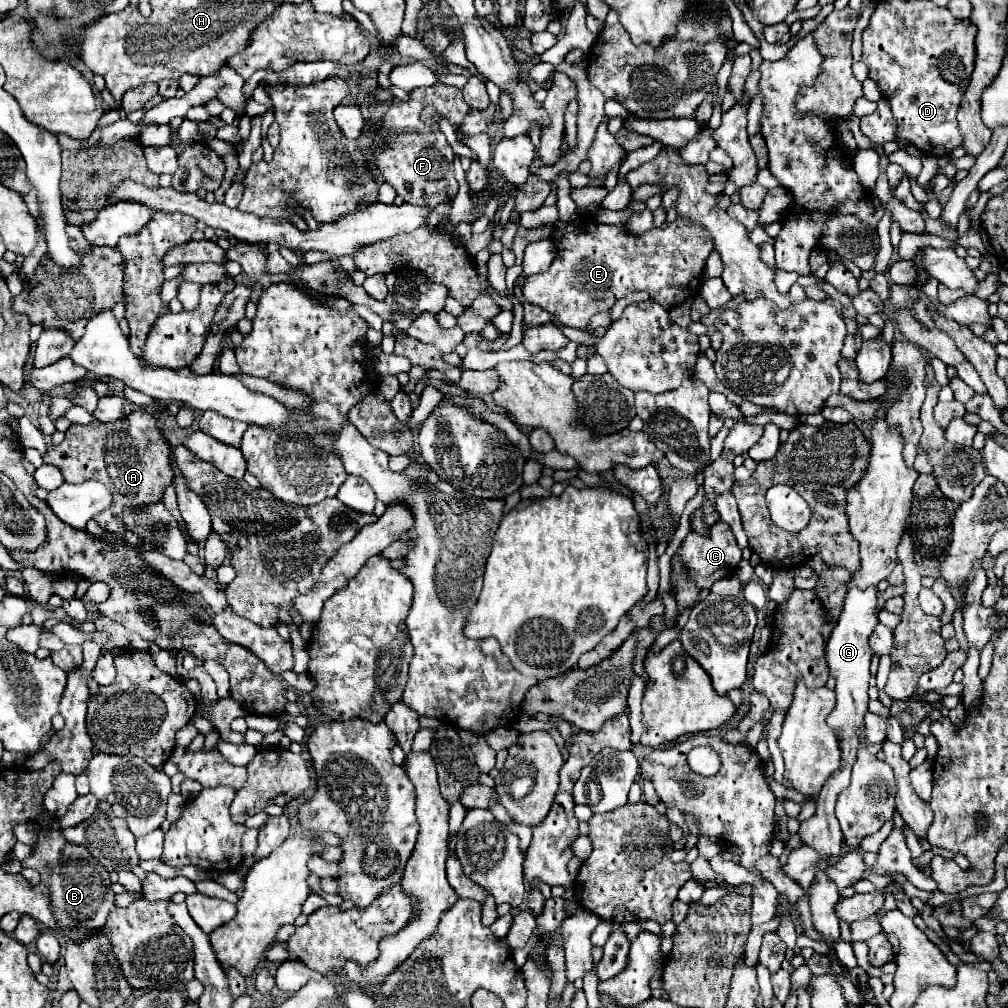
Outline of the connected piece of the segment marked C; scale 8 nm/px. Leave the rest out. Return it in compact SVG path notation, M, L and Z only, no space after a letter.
M719 521L719 523L715 523L711 527L711 531L707 535L699 535L699 533L691 531L685 537L685 541L681 543L677 555L673 557L673 561L677 561L677 559L681 559L687 565L687 569L693 575L695 583L699 585L699 589L703 589L703 587L711 587L715 581L727 577L733 569L737 569L737 565L741 561L741 549L737 547L729 525Z

